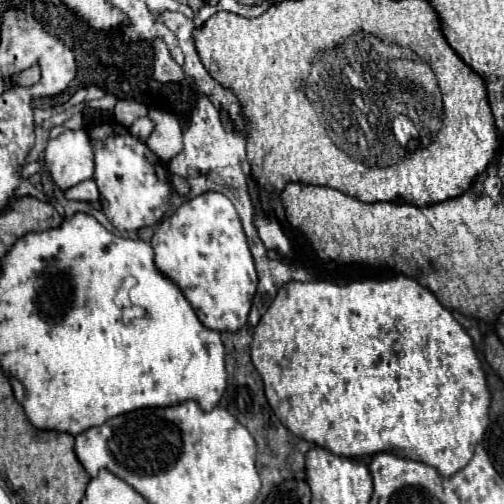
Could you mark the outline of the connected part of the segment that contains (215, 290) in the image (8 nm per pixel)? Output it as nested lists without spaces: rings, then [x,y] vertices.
[[[202,193],[164,219],[152,237],[156,267],[186,295],[204,327],[236,333],[248,319],[258,287],[252,253],[238,213],[222,193]]]

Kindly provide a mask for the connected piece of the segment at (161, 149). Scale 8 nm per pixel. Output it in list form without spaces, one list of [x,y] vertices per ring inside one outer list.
[[[152,109],[148,113],[148,117],[154,121],[156,129],[148,137],[146,145],[162,161],[170,161],[174,155],[178,155],[182,151],[182,129],[180,129],[180,123],[178,123],[178,119],[174,115],[170,115],[166,111],[158,111],[158,109]]]

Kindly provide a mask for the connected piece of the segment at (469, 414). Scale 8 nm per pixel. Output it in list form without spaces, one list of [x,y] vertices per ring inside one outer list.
[[[398,275],[390,279],[362,279],[352,281],[346,285],[336,285],[332,281],[310,281],[310,283],[286,283],[260,323],[254,329],[254,339],[250,345],[252,351],[252,363],[262,375],[266,399],[276,413],[276,417],[298,437],[316,443],[318,447],[328,449],[334,455],[344,457],[366,457],[374,453],[394,453],[398,457],[408,457],[420,463],[426,463],[434,467],[442,477],[452,477],[458,469],[462,469],[470,457],[474,455],[474,447],[482,441],[486,427],[488,427],[488,413],[490,413],[490,401],[492,395],[486,385],[486,377],[480,365],[480,359],[474,351],[472,339],[466,333],[466,329],[452,317],[452,313],[438,303],[434,293],[422,285],[418,285],[414,279]]]

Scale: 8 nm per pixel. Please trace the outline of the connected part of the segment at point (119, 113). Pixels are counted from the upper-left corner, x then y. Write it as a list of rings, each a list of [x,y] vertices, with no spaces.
[[[120,99],[114,107],[114,119],[124,127],[130,127],[130,119],[138,119],[146,113],[148,113],[148,107],[132,99]]]

